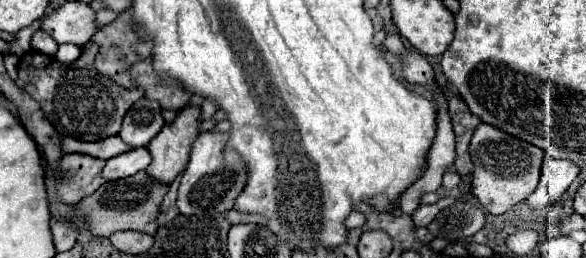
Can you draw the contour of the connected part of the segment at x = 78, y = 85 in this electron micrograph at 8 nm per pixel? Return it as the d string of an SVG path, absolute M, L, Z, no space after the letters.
M86 44L82 46L82 56L68 66L60 64L52 56L40 54L38 50L30 50L20 58L16 86L40 104L44 116L60 136L70 136L84 142L96 142L114 136L120 132L120 124L128 108L142 98L142 92L136 88L126 90L110 78L98 76L94 70L96 52L98 44Z

